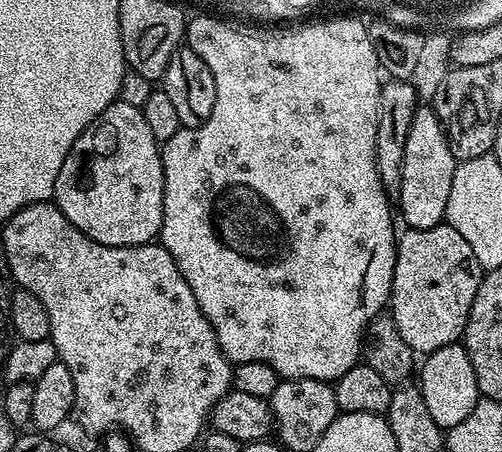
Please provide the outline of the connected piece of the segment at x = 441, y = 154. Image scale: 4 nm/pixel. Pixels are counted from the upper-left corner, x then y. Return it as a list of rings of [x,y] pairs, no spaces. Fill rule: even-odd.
[[[417,106],[414,121],[410,123],[410,133],[406,133],[406,157],[402,157],[402,189],[398,200],[398,215],[404,218],[404,227],[434,229],[446,219],[446,201],[450,201],[450,184],[454,181],[457,159],[448,144],[448,135],[440,124],[440,119],[431,106]]]

